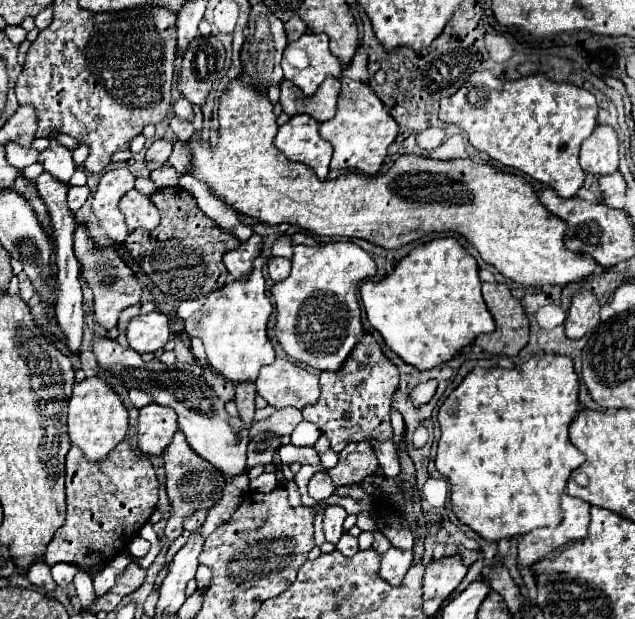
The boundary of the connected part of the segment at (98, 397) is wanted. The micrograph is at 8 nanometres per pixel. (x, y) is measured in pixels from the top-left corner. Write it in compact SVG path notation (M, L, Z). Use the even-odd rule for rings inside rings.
M98 376L74 384L72 396L68 400L68 436L70 442L78 446L88 460L102 460L118 442L124 440L126 430L128 410L120 396L110 388L110 384L106 384Z

